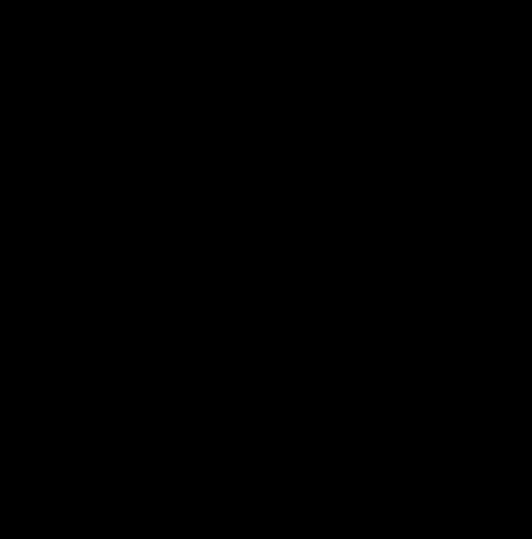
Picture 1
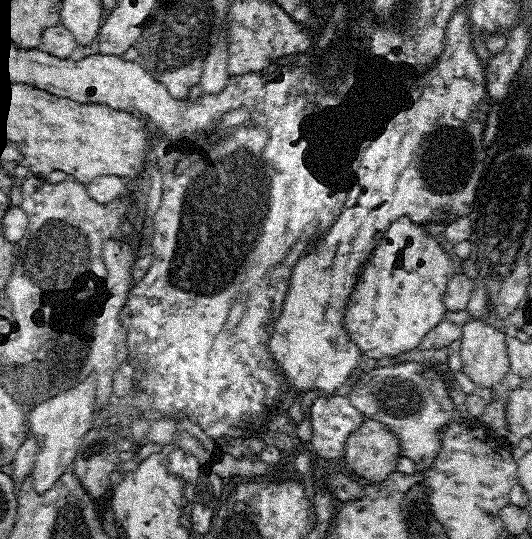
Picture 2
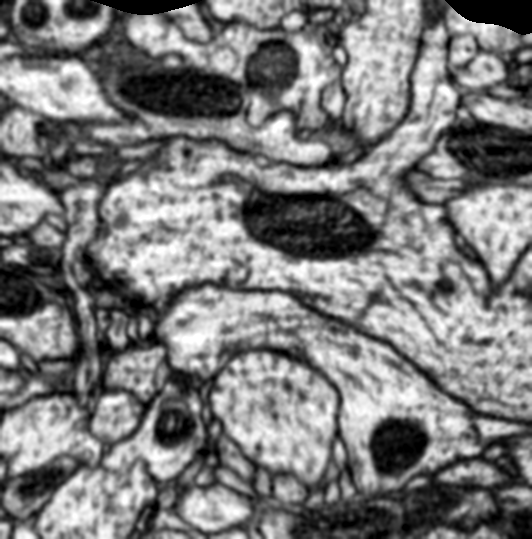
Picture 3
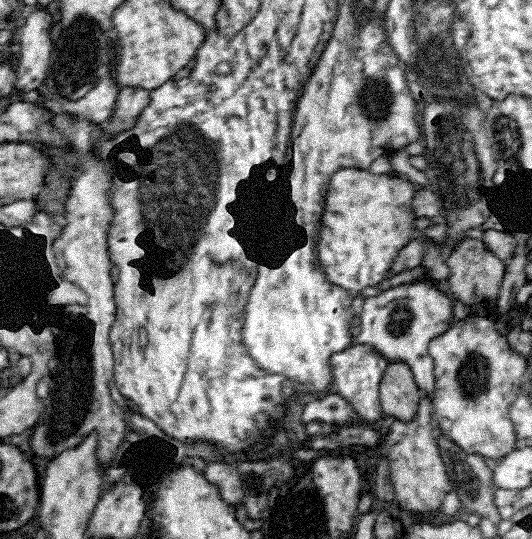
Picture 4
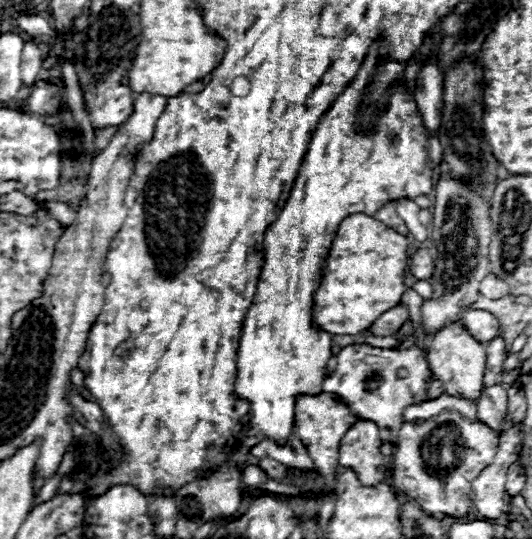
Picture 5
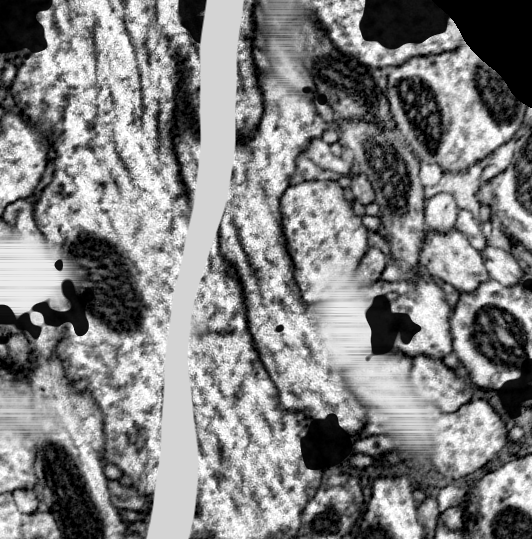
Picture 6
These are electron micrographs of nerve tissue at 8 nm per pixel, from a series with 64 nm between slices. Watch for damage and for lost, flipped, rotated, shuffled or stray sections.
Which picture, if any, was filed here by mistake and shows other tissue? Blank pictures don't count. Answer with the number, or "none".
none

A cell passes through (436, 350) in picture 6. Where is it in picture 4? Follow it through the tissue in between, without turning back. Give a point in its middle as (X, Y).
(401, 323)

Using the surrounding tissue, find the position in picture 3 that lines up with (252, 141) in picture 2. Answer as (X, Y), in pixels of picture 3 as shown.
(378, 240)

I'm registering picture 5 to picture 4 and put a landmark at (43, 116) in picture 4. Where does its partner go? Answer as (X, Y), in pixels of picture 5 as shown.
(68, 98)

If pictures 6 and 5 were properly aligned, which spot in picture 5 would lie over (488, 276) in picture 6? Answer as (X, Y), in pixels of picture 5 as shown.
(474, 400)

